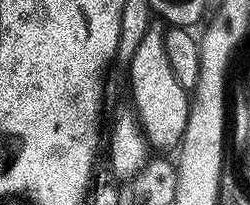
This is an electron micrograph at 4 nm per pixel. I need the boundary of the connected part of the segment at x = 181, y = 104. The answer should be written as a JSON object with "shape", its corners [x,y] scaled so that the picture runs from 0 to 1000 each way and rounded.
{"shape":[[[616,112],[568,171],[568,210],[552,210],[552,249],[504,302],[512,395],[528,410],[528,512],[544,576],[576,644],[576,673],[612,732],[700,732],[736,678],[752,537],[760,527],[760,454],[696,385],[696,341],[680,327],[680,288],[664,288],[656,224],[656,141]]]}

